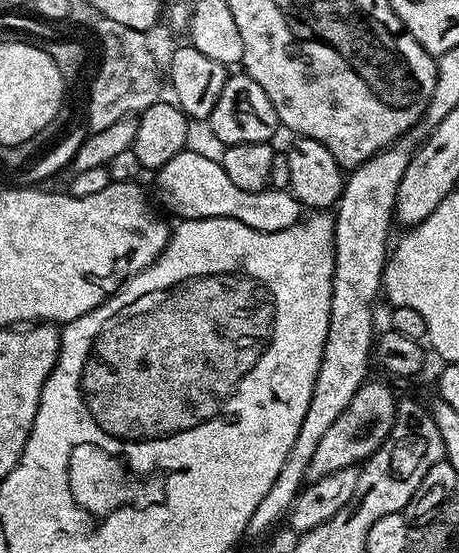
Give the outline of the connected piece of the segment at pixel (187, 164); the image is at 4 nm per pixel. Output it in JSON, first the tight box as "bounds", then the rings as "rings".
{"bounds":[156,149,305,233],"rings":[[[184,149],[159,168],[156,177],[164,203],[184,219],[231,219],[240,221],[255,232],[277,233],[289,229],[304,218],[305,208],[290,190],[245,190],[234,185],[220,160],[199,151]]]}

